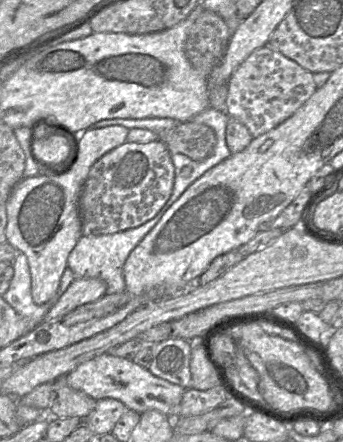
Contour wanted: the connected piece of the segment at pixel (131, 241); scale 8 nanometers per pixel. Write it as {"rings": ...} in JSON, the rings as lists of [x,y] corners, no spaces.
{"rings":[[[177,173],[179,183],[178,192],[171,198],[166,206],[152,219],[144,224],[130,228],[124,231],[106,235],[82,235],[77,241],[75,247],[70,252],[67,260],[68,267],[73,271],[76,278],[97,278],[106,283],[106,294],[116,294],[126,291],[126,285],[123,276],[123,266],[131,251],[139,242],[151,231],[151,229],[162,218],[167,209],[183,194],[183,192],[192,184],[190,175],[185,177]]]}

